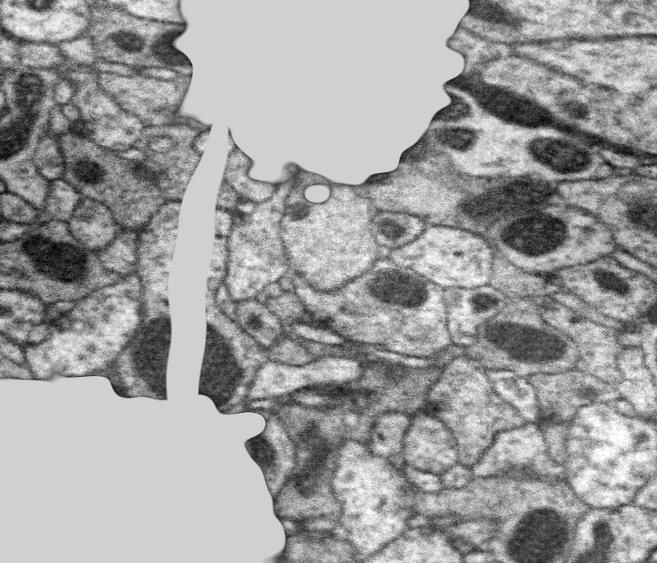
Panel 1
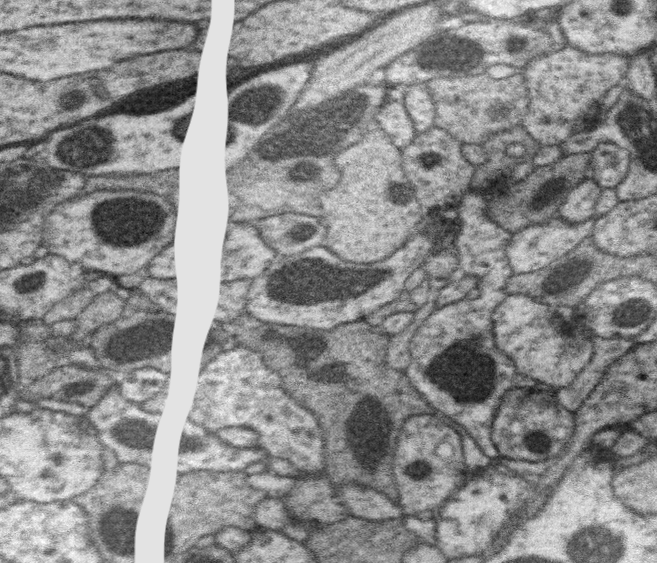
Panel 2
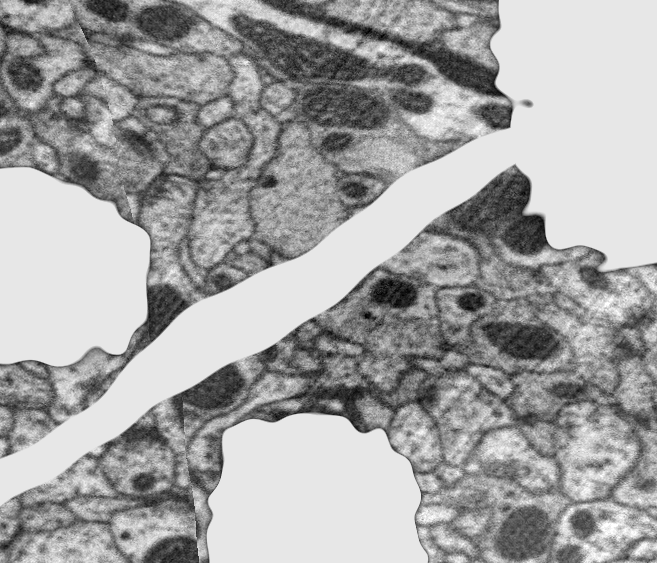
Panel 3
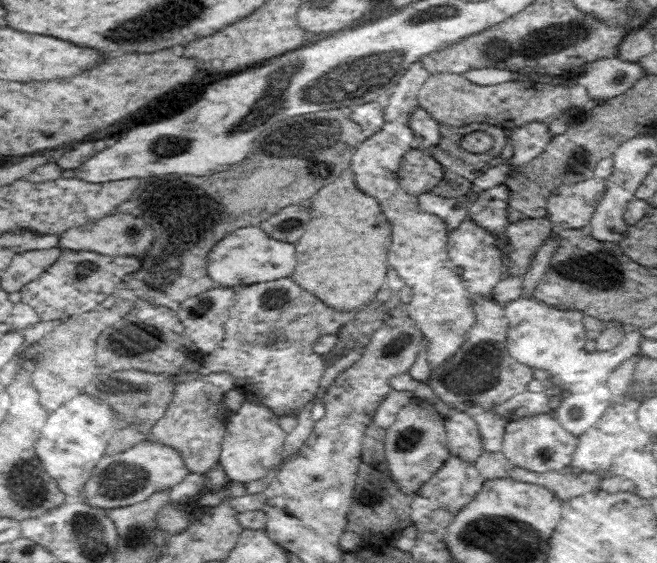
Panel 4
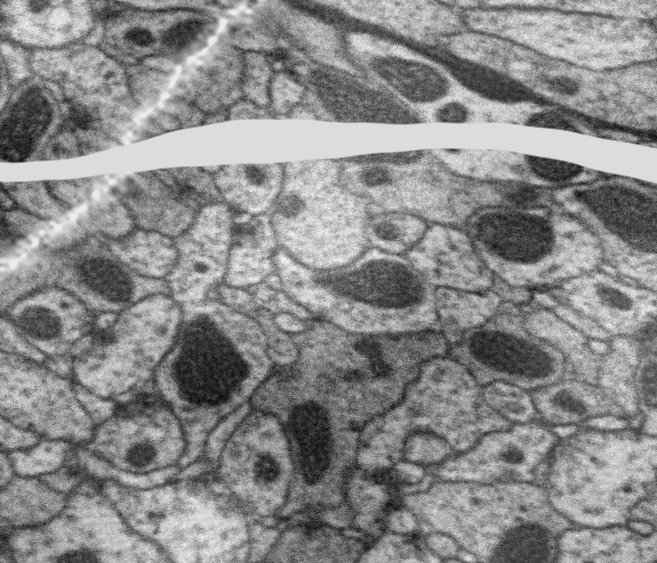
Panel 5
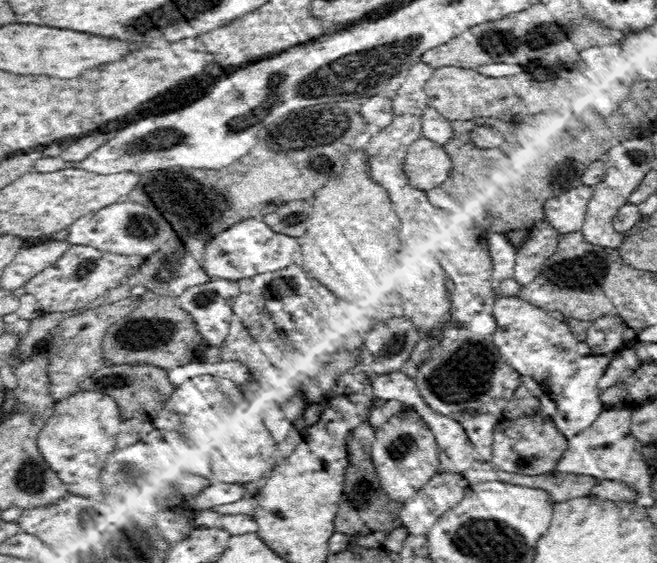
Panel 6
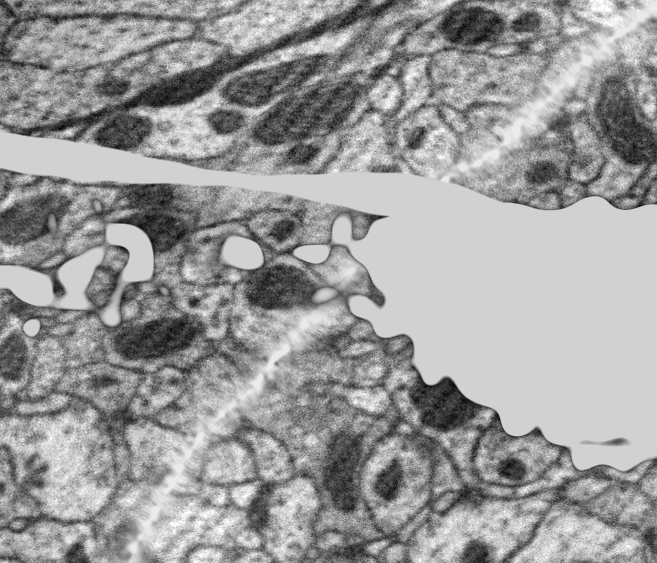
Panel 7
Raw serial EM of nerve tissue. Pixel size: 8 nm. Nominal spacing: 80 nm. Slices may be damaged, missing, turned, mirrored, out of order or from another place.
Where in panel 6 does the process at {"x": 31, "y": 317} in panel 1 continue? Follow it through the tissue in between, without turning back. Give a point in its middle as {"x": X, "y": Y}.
{"x": 606, "y": 335}

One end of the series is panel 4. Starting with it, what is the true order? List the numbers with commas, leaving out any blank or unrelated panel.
4, 6, 3, 1, 7, 5, 2

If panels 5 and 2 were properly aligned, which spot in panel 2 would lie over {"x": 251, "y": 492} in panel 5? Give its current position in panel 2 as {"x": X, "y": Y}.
{"x": 438, "y": 487}

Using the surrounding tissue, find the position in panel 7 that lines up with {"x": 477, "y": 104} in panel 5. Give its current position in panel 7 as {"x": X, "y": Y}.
{"x": 193, "y": 109}

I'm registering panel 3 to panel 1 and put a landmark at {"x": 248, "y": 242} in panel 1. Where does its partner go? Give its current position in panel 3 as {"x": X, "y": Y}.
{"x": 216, "y": 206}

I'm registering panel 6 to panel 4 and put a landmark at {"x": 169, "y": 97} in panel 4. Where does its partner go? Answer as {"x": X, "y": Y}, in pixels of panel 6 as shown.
{"x": 176, "y": 91}

